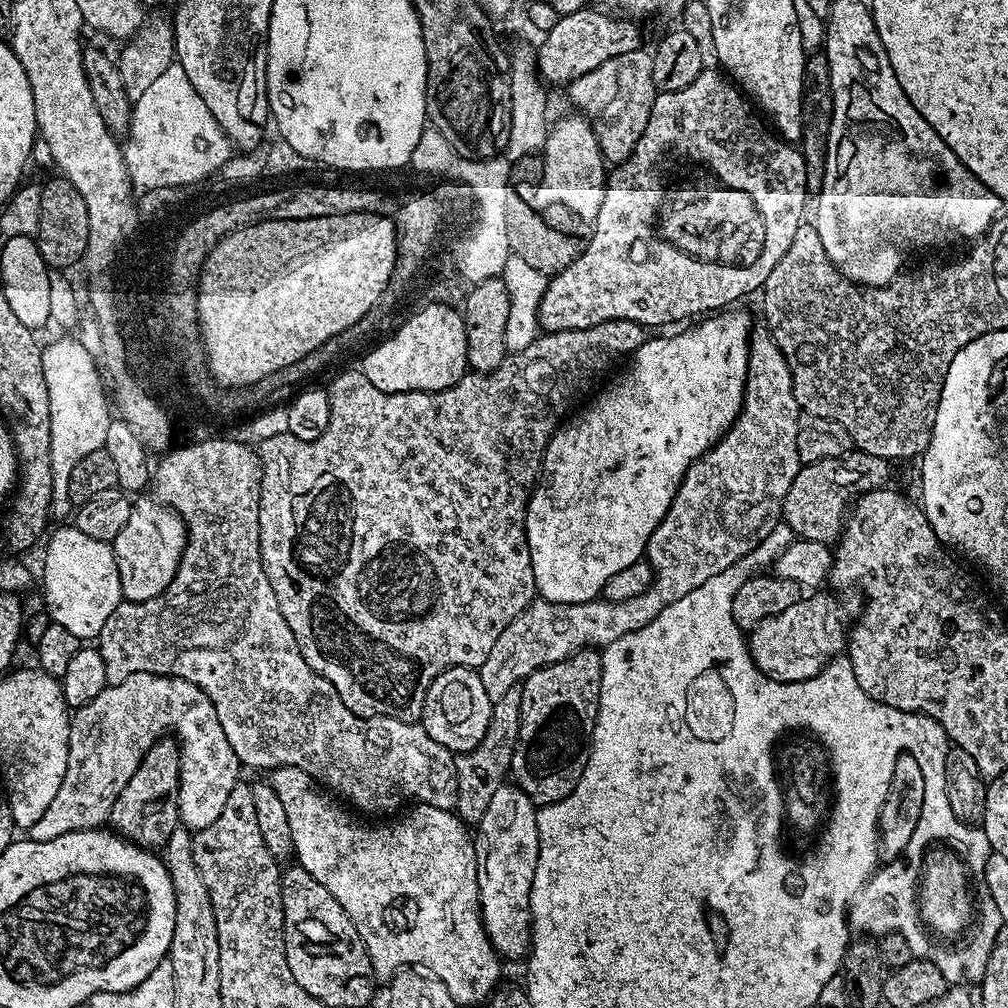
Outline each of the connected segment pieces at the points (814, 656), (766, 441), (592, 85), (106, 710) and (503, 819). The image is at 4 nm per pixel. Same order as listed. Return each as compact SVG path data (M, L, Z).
M824 590L805 596L805 600L798 598L786 606L782 614L766 618L746 636L754 666L764 676L783 684L814 678L831 660L837 659L845 651L854 620L851 606L836 596L827 596Z
M753 331L750 337L744 407L719 442L703 452L686 470L680 479L680 485L676 487L670 510L666 510L662 522L658 522L654 534L650 534L646 559L652 567L652 584L642 594L638 594L638 598L626 598L626 602L597 598L587 600L584 604L555 604L539 598L533 600L526 606L526 610L522 610L522 614L518 614L518 618L514 618L514 622L510 622L510 626L506 626L506 630L502 630L502 634L498 634L494 650L490 650L486 662L482 662L478 669L482 686L486 686L486 694L490 694L492 701L502 698L506 690L523 684L530 674L534 674L534 670L562 662L584 648L609 648L618 642L618 638L626 638L626 634L634 634L634 630L650 626L650 622L654 622L654 618L658 618L666 606L672 606L678 602L678 598L686 598L690 590L698 590L702 582L714 578L714 574L726 570L758 546L775 524L782 520L784 499L802 467L798 454L798 426L801 419L802 409L792 389L792 371L782 350L772 339L771 332Z
M644 51L618 54L602 62L598 70L590 70L590 74L582 74L571 81L566 88L571 102L578 107L575 109L593 124L604 161L612 166L628 160L636 149L642 130L646 130L646 122L650 122L652 103L658 95L654 82L653 53Z
M139 672L122 682L109 684L102 694L98 694L98 698L94 698L94 702L86 702L75 709L71 713L70 723L72 729L66 774L62 778L62 786L58 786L58 794L54 794L54 802L46 806L46 814L42 814L42 818L38 818L36 825L30 829L31 839L34 840L49 840L62 834L101 827L111 817L118 794L122 794L126 782L134 778L134 770L138 770L140 760L148 753L150 746L169 734L174 734L180 745L180 823L183 827L199 830L210 826L210 822L222 814L222 806L226 806L230 790L234 790L241 779L240 759L236 757L234 746L226 740L222 722L218 722L218 714L210 698L201 688L177 676Z
M505 782L500 785L498 790L494 790L494 798L490 798L490 806L486 806L486 814L482 814L482 818L478 821L478 828L480 833L475 833L474 839L476 842L476 861L478 862L478 894L480 895L480 916L484 920L484 929L486 934L490 938L490 942L496 947L497 952L501 957L507 958L508 956L512 960L516 960L527 957L530 952L530 945L532 942L532 911L530 910L530 890L532 889L532 883L536 881L536 863L538 862L538 850L540 849L540 843L538 842L538 826L536 825L536 814L538 808L537 805L532 803L530 797L528 797L521 788L516 787L515 783Z

